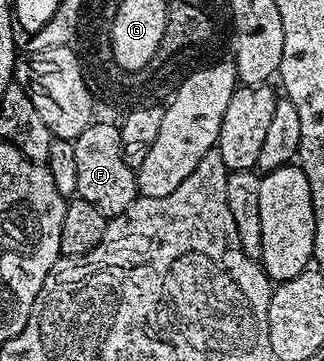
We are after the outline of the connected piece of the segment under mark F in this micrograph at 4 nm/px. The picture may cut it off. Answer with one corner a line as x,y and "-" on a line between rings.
99,121
88,125
86,131
72,142
78,162
76,197
98,207
104,217
111,219
136,201
136,170
126,167
126,159
122,159
119,128
108,121

